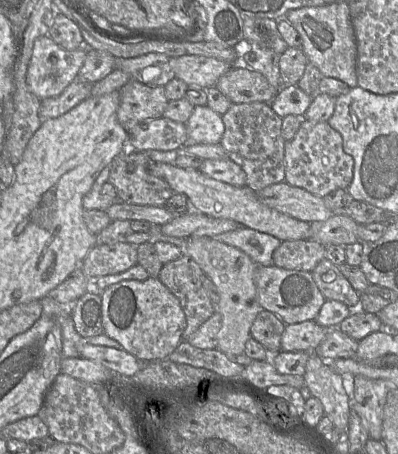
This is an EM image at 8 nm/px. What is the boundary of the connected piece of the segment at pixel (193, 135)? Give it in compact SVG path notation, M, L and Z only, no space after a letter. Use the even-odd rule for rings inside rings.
M207 105L194 107L186 127L187 140L185 145L220 144L225 131L222 115Z

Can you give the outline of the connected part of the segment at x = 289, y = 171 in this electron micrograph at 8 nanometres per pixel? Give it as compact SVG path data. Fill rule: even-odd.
M302 118L302 124L295 137L285 142L285 182L291 186L300 187L313 195L324 198L329 193L343 189L347 190L353 180L353 158L343 150L341 135L332 129L327 122L311 122Z

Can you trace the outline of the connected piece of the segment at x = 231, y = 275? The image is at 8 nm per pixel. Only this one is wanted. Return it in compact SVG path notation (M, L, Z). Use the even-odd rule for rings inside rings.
M195 237L185 240L184 253L189 255L213 282L219 292L216 311L222 316L217 349L230 359L244 354L246 342L251 338L250 329L257 315L264 310L258 302L255 272L259 267L240 249L211 237Z

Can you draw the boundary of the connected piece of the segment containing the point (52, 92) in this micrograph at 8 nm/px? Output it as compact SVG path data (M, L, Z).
M48 35L37 38L34 42L28 65L26 81L30 90L40 99L60 95L74 80L83 66L88 48L81 47L74 51L59 47Z

